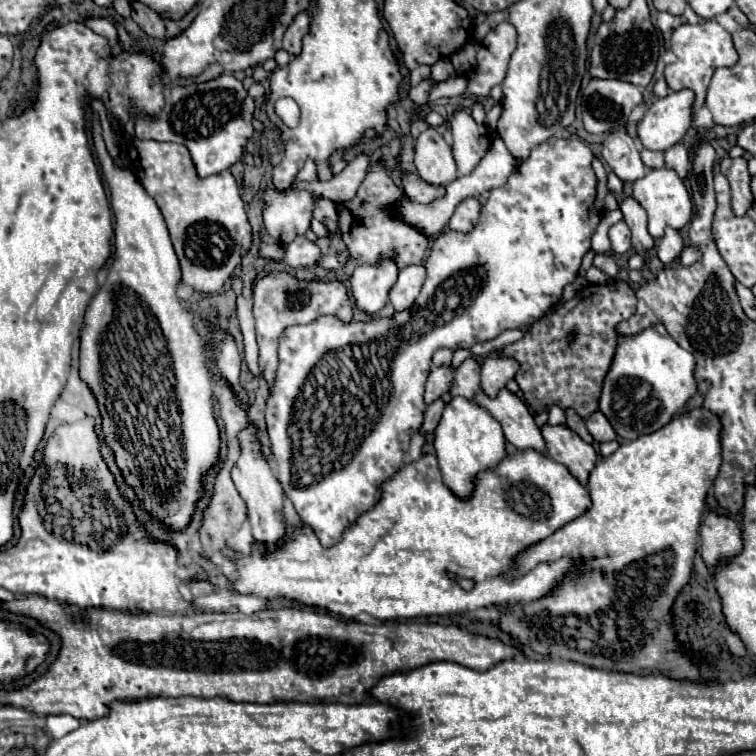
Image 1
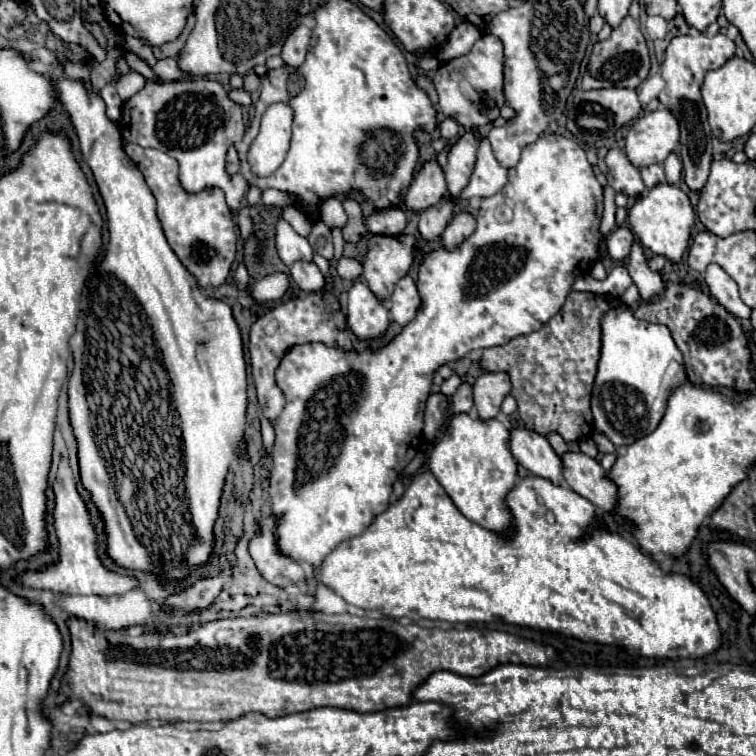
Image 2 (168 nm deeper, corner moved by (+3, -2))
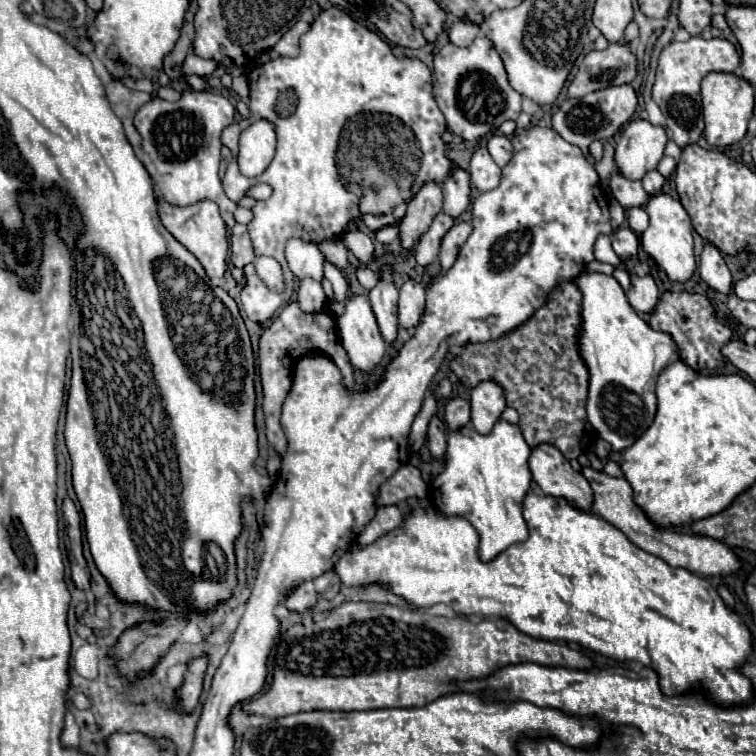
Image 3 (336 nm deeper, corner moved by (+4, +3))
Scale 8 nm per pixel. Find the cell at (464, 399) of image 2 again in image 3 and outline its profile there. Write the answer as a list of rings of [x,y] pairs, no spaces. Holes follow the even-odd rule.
[[[452,397],[448,399],[446,411],[444,411],[444,421],[448,423],[450,429],[460,429],[470,423],[470,403],[462,397]]]

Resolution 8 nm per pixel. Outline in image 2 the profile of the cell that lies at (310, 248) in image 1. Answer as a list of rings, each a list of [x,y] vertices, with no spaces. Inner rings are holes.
[[[295,262],[291,266],[291,276],[303,292],[319,292],[325,288],[325,278],[313,262]]]

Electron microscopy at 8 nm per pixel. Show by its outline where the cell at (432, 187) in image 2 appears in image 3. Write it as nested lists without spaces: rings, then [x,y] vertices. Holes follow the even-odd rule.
[[[426,181],[420,191],[408,201],[406,215],[400,223],[402,247],[408,251],[416,245],[418,237],[430,227],[432,219],[442,211],[442,189],[434,181]]]

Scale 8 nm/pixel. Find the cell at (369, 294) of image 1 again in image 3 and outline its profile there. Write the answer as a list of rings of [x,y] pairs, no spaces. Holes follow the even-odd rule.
[[[352,295],[346,301],[344,313],[338,317],[336,325],[340,343],[346,349],[350,363],[362,371],[374,369],[386,351],[386,343],[384,337],[380,337],[380,327],[368,297]]]

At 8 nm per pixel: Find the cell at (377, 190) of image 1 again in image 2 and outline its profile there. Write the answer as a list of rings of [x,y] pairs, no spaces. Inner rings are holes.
[[[373,236],[369,240],[369,254],[363,260],[363,280],[369,290],[387,302],[395,284],[409,272],[413,254],[419,244],[413,236]]]

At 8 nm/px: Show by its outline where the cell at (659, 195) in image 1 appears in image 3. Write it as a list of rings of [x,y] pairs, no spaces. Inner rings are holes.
[[[658,193],[652,195],[650,201],[644,205],[648,217],[650,217],[650,225],[648,229],[640,235],[640,243],[644,247],[644,251],[666,271],[666,275],[672,281],[688,281],[696,269],[696,261],[694,261],[694,237],[692,237],[692,223],[690,217],[686,213],[686,209],[682,207],[680,199],[668,195],[668,193]]]

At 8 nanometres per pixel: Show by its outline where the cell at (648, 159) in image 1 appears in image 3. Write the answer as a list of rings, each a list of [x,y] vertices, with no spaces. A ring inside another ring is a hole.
[[[654,169],[654,171],[648,171],[644,177],[642,177],[642,185],[644,185],[644,191],[654,195],[654,193],[660,193],[662,191],[662,185],[664,185],[664,177]]]

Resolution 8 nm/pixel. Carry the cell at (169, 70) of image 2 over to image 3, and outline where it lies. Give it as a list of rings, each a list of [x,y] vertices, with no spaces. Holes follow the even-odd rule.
[[[190,53],[190,55],[184,59],[184,63],[182,63],[182,73],[184,73],[184,75],[200,75],[200,77],[206,77],[206,75],[210,75],[216,67],[218,67],[216,61],[206,61],[206,59]]]

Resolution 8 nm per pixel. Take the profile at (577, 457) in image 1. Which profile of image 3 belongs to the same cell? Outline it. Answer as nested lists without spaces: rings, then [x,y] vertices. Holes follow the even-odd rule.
[[[582,467],[580,471],[586,481],[592,487],[594,501],[592,501],[592,513],[600,515],[614,527],[618,527],[634,545],[640,549],[664,559],[672,567],[684,567],[692,573],[698,575],[728,575],[740,569],[740,563],[736,555],[718,539],[712,537],[702,537],[702,535],[686,535],[686,533],[676,533],[672,529],[654,529],[654,525],[648,521],[644,511],[634,503],[632,499],[632,487],[624,477],[610,477],[604,471],[596,471],[592,467]]]

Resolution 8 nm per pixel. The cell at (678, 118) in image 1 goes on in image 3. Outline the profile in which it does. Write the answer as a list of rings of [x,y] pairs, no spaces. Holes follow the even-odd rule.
[[[634,119],[626,125],[626,129],[622,131],[622,137],[616,145],[616,165],[620,169],[620,173],[624,173],[624,177],[628,179],[642,179],[644,173],[656,169],[658,161],[664,157],[664,147],[668,143],[668,135],[666,135],[666,127],[656,127],[646,119]]]

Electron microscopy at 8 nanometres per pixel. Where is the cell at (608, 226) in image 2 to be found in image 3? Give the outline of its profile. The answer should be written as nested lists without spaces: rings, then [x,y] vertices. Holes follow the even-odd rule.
[[[604,143],[604,157],[596,165],[596,171],[598,171],[600,179],[606,179],[612,173],[614,167],[616,167],[614,165],[614,147],[610,143]]]

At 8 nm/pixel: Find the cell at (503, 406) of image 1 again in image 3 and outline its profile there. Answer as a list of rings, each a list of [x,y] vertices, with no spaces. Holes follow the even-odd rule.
[[[548,443],[536,445],[528,459],[530,471],[538,487],[552,497],[564,497],[582,511],[590,511],[592,489],[588,481],[570,467],[568,459]]]

